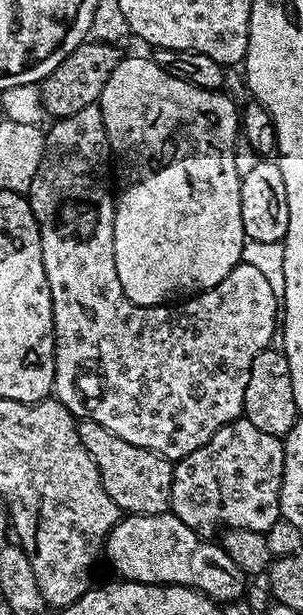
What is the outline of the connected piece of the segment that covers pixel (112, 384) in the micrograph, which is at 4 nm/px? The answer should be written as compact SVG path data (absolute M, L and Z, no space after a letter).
M99 104L90 107L82 107L82 111L76 112L74 115L66 115L51 122L52 130L49 128L44 135L44 150L42 151L42 159L38 163L38 171L34 175L34 179L30 183L27 191L27 199L30 207L34 211L34 219L38 223L38 231L40 232L40 242L42 243L42 263L46 271L46 279L50 287L50 299L52 300L52 310L54 311L54 335L56 336L56 374L54 375L54 397L55 400L62 402L66 408L72 412L72 416L85 421L93 421L102 427L106 427L106 431L110 431L114 435L118 435L118 439L126 439L126 443L134 443L134 447L146 447L146 451L154 451L158 455L162 455L168 461L173 463L180 461L186 455L190 455L190 451L198 451L198 447L202 447L215 433L222 427L226 427L231 421L236 420L244 411L244 396L246 395L246 379L250 379L250 367L254 355L258 355L263 349L269 348L273 344L272 336L278 333L278 293L272 289L267 283L266 278L262 276L257 268L236 263L232 270L225 272L217 281L216 286L212 289L203 290L195 295L189 296L187 299L181 300L179 303L163 305L135 305L130 299L126 299L122 283L118 279L118 271L114 267L114 215L116 214L116 202L114 200L113 190L108 190L108 161L110 165L110 150L108 148L108 136L106 135L106 127L102 119L102 111Z

